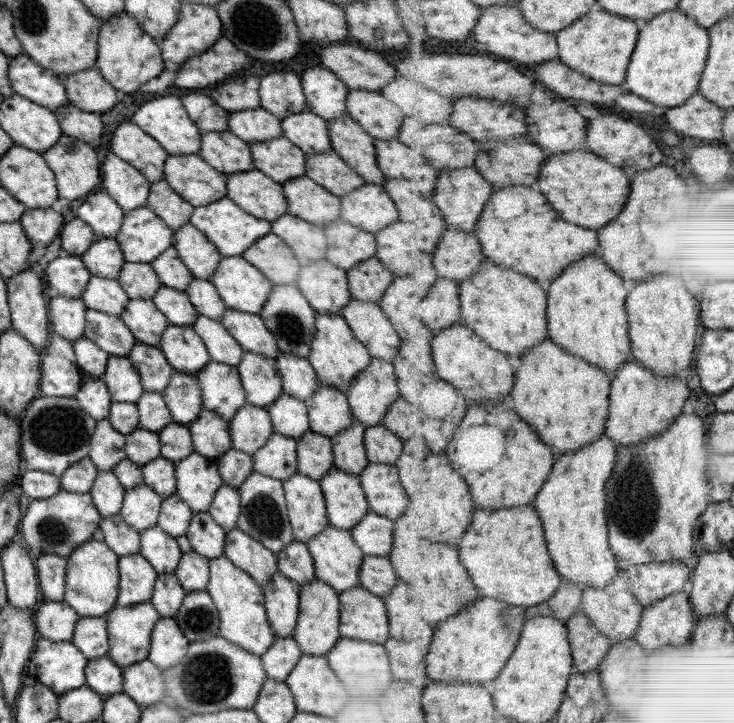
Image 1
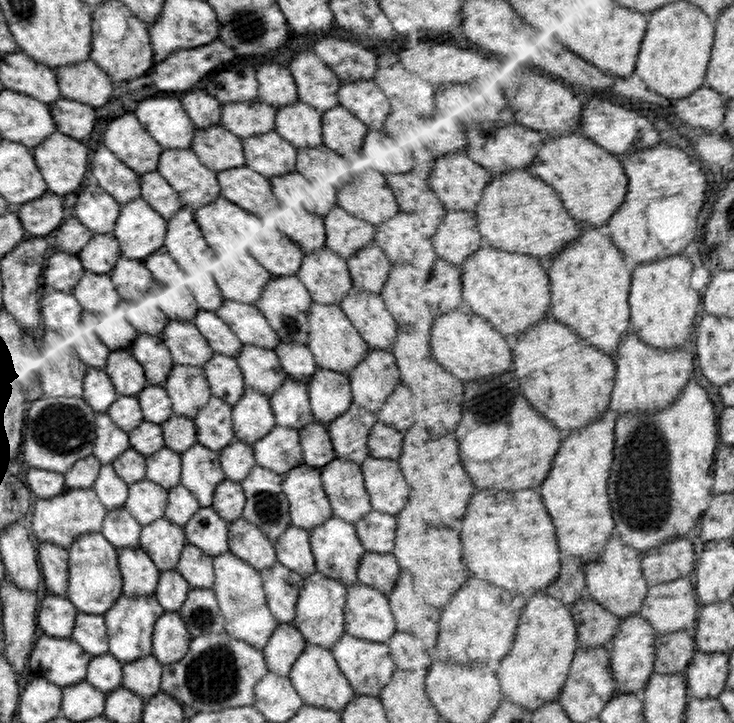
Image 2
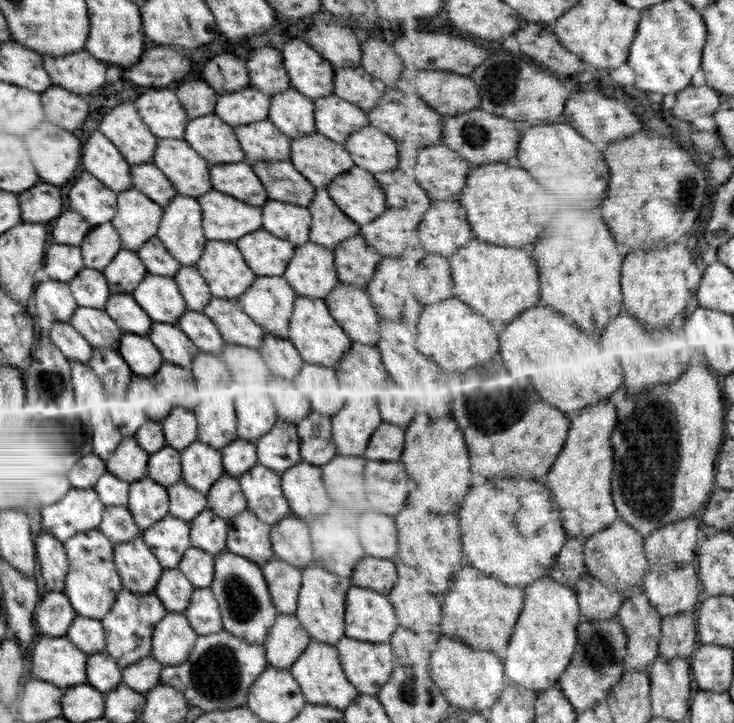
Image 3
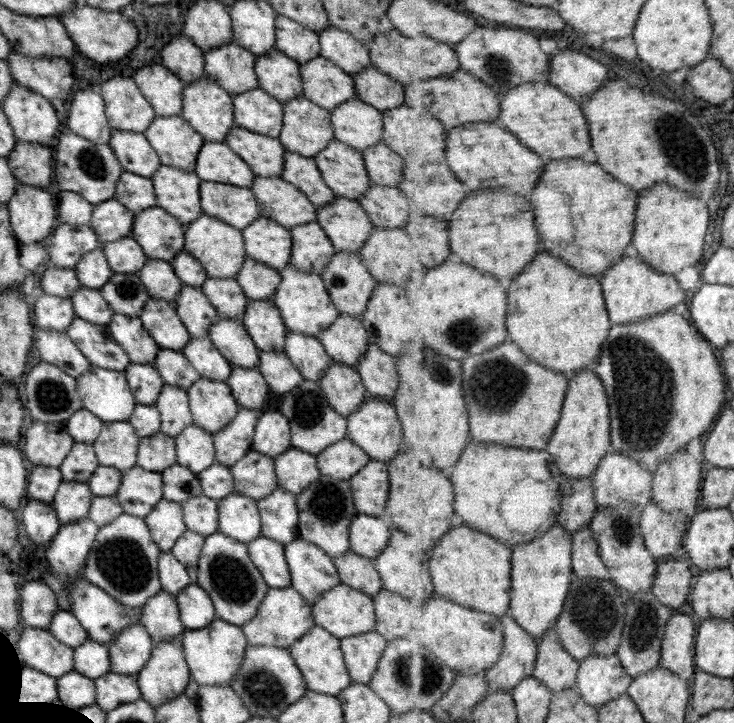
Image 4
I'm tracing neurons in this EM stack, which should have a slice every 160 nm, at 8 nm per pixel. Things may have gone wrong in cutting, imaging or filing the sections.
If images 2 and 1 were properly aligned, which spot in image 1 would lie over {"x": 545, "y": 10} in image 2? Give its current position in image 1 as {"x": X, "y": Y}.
{"x": 548, "y": 7}

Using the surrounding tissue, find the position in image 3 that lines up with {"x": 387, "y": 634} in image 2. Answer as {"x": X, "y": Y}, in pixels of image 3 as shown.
{"x": 389, "y": 635}

